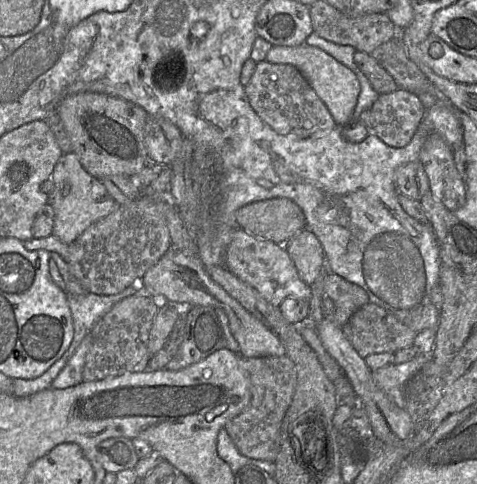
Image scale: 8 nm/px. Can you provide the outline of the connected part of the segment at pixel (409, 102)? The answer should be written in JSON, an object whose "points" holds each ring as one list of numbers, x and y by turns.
{"points":[[398,89,381,94,370,110,361,113,360,120,368,132,386,145,402,148,410,143,423,117,425,109,418,96]]}

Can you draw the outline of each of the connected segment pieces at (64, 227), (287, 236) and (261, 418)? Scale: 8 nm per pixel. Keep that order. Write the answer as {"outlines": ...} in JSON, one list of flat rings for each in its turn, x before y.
{"outlines":[[[73,152,63,153,55,165,48,203,55,212,52,233,67,244,74,242,88,227,111,214,118,206,102,181,90,175]],[[289,198,247,204,235,214,238,228,247,234,284,245,305,229,302,209]],[[287,355,241,358,249,374,251,400,239,415,225,424,225,430,242,455,274,462,280,450,280,426,297,385,296,366]]]}

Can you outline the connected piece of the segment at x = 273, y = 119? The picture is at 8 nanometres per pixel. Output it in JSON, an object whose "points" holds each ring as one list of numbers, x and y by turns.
{"points":[[266,60,257,63,250,82,245,86,245,93,260,119,279,135,307,138,316,133,328,133,337,126,306,78,290,64,276,64]]}

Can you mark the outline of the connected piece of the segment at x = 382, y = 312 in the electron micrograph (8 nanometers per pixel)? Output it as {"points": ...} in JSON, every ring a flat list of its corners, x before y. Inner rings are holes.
{"points":[[368,303,358,309,341,329,352,347,363,359,370,354,395,354,400,349,411,347,417,334,394,314,374,303]]}

